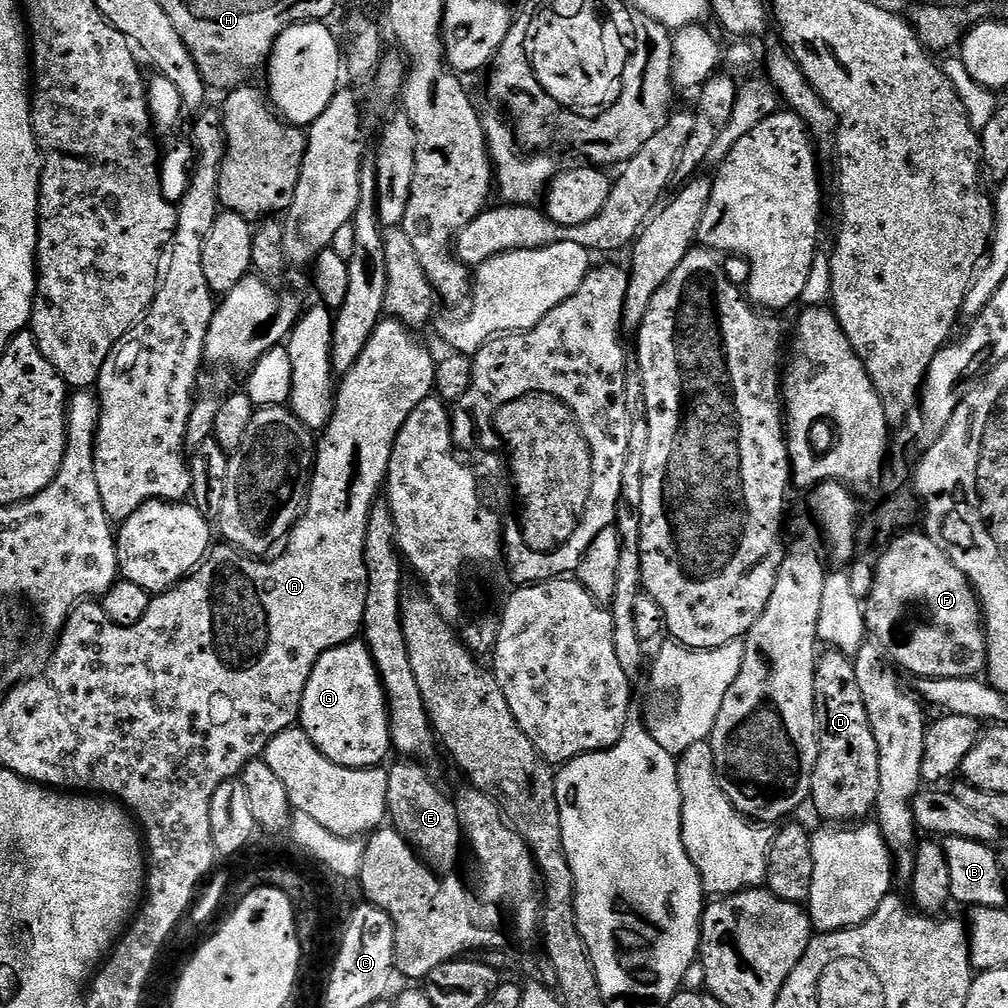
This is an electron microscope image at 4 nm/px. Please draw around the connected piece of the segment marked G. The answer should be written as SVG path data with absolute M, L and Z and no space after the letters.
M349 642L326 650L322 658L310 670L310 682L306 682L306 690L302 694L299 727L314 742L317 750L330 762L347 768L374 768L383 765L388 752L393 751L391 726L389 724L388 700L384 693L383 682L379 670L364 642Z

